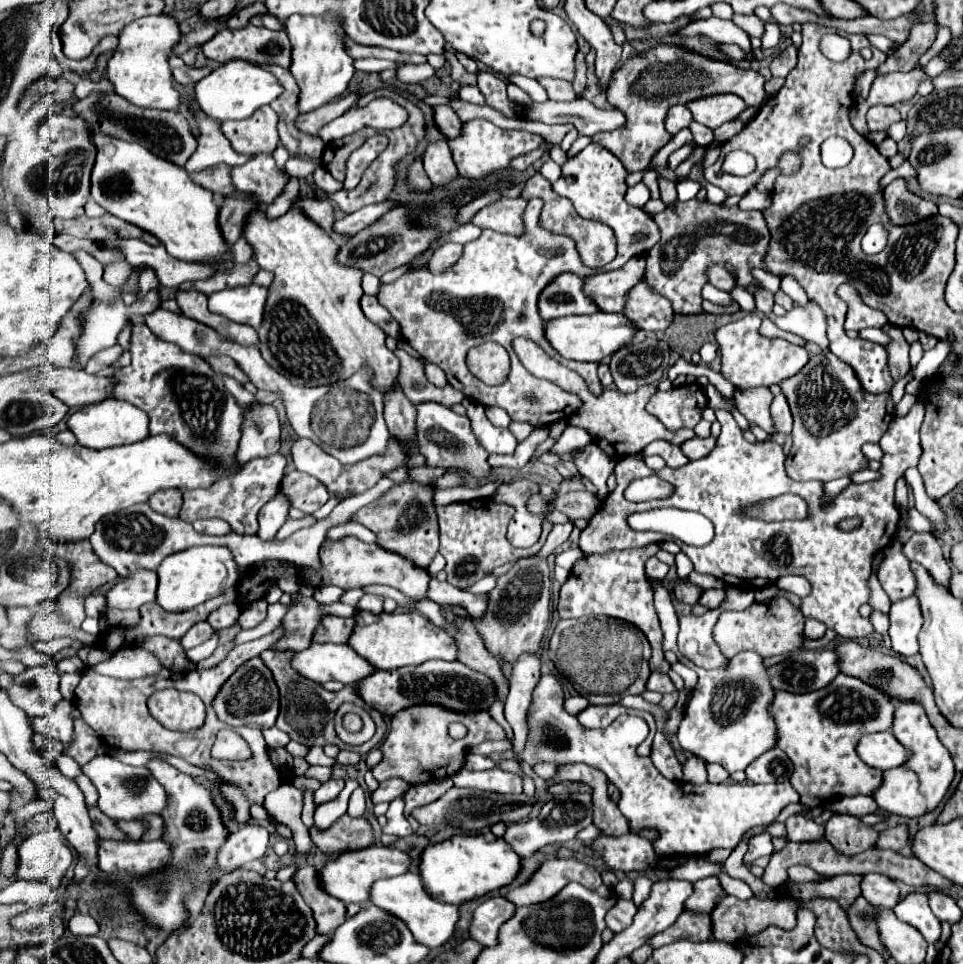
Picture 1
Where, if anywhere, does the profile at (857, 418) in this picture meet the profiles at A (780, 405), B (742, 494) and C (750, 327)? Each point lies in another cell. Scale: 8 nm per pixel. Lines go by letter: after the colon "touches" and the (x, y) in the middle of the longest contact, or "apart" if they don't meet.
A: touches (790, 411)
B: touches (797, 480)
C: touches (796, 373)

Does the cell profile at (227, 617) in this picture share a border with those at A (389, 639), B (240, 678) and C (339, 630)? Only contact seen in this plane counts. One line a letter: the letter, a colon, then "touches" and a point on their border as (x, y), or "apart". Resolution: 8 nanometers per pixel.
A: apart
B: apart
C: apart

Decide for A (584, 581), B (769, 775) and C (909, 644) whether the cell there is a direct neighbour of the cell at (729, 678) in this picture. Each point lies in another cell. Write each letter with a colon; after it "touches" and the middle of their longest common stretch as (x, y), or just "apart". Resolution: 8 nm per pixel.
A: touches (659, 624)
B: touches (759, 756)
C: apart

